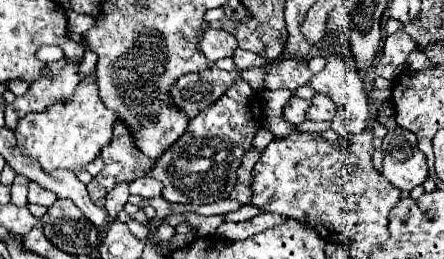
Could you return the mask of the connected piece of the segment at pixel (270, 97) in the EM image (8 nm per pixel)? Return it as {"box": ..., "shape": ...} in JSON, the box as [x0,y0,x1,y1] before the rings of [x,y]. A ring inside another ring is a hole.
{"box":[261,89,299,137],"shape":[[[277,89],[261,91],[261,101],[263,101],[263,127],[269,129],[275,137],[289,137],[291,133],[299,133],[293,123],[287,123],[283,119],[283,107],[289,101],[293,93],[287,89]]]}

